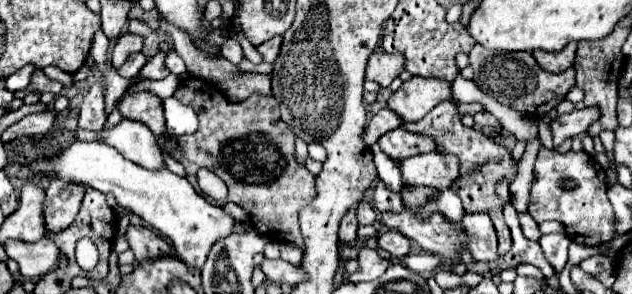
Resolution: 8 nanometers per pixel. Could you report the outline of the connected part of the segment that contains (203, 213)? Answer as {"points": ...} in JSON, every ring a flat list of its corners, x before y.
{"points":[[76,140,72,146,68,146,58,158,38,158,30,164,32,174,40,176,60,176,66,182,76,182,84,186,92,186,104,194,112,192,116,202,124,208,130,208,134,214,138,214,146,224,150,224,154,230,158,230,162,236,170,238,176,256,192,268,202,270,206,256,210,252,210,246,220,238,228,236,234,226,234,218,230,218,222,208,206,202,186,178,172,174,170,170,160,172,148,172,146,168,140,168,138,164,132,164,116,148,104,144,104,142,82,142]]}

